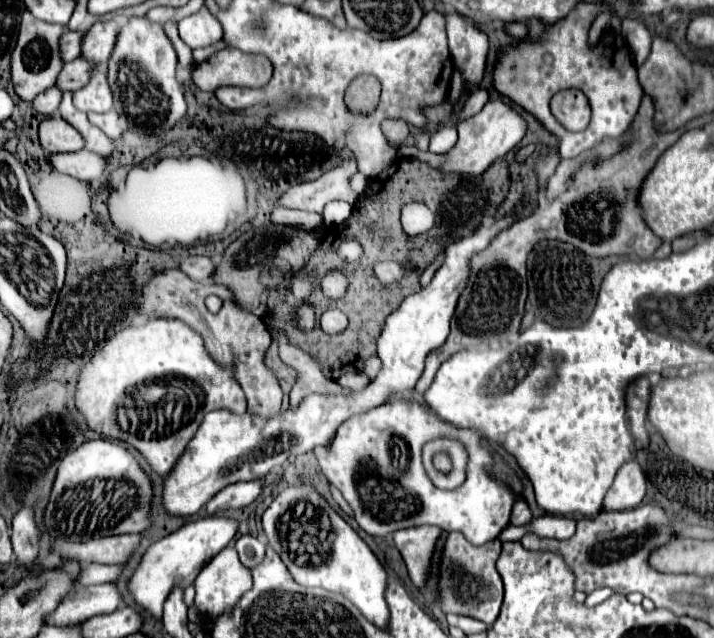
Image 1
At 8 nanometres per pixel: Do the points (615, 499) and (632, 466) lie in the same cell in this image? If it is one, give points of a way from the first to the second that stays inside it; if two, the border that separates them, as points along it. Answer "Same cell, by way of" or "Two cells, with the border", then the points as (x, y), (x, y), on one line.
Same cell, by way of (623, 477)

